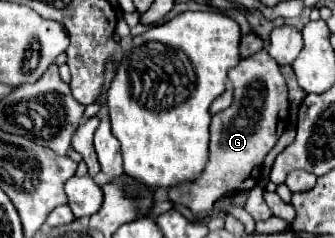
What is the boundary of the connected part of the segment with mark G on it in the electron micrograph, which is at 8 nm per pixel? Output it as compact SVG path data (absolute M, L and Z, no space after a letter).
M260 50L258 54L240 60L238 66L230 70L228 78L234 84L234 102L226 110L212 116L206 170L194 182L186 182L186 186L174 186L174 190L168 190L172 202L188 206L194 214L210 210L212 204L224 196L234 196L254 188L266 154L288 128L290 110L286 82L268 50Z

